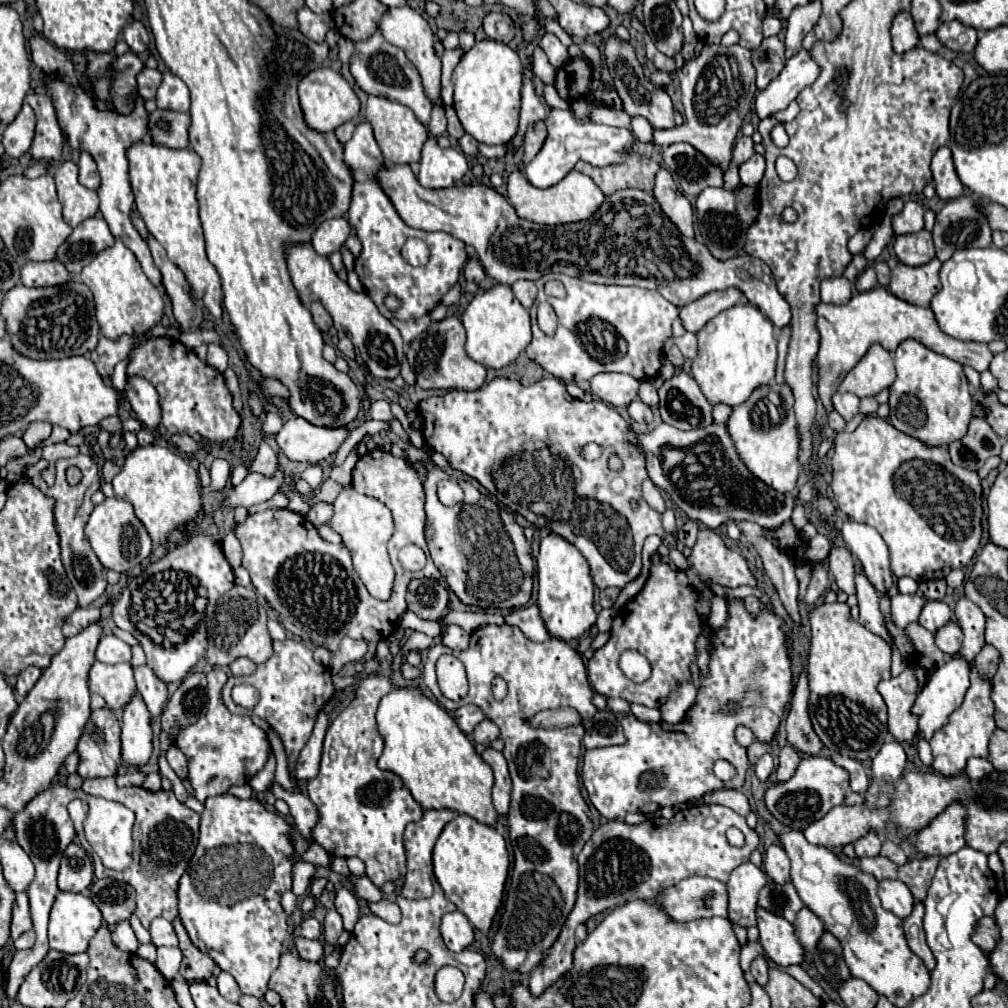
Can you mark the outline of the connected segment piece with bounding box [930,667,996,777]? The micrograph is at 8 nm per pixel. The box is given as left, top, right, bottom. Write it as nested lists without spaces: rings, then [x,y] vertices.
[[[976,667],[972,669],[970,681],[972,681],[972,685],[970,685],[962,705],[952,713],[948,724],[944,725],[940,731],[936,731],[930,739],[932,755],[934,755],[932,769],[946,775],[946,777],[960,775],[970,757],[988,757],[988,743],[990,743],[990,737],[996,729],[994,707],[990,701],[990,689],[992,689],[990,681],[982,681]]]

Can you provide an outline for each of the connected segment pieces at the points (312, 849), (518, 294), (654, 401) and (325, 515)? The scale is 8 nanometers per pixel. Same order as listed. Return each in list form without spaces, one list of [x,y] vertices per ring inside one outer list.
[[[312,843],[308,847],[308,851],[302,853],[302,861],[310,861],[314,865],[320,865],[320,867],[326,867],[330,863],[330,855],[318,845],[318,843]]]
[[[516,281],[514,285],[512,285],[512,293],[514,293],[514,297],[526,307],[526,309],[530,309],[532,307],[532,303],[534,303],[534,299],[536,299],[536,285],[534,285],[534,281]]]
[[[644,381],[644,383],[640,385],[638,397],[640,397],[648,407],[656,407],[656,405],[658,405],[658,391],[656,391],[656,387],[654,387],[650,381]]]
[[[314,503],[310,513],[306,515],[306,519],[312,523],[312,525],[322,525],[322,523],[328,523],[332,519],[332,505],[330,503]]]

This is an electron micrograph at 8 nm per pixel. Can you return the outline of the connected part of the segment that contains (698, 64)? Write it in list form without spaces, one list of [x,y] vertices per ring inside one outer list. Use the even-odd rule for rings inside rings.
[[[704,45],[702,53],[678,71],[678,79],[682,83],[682,105],[686,121],[684,125],[668,131],[654,131],[654,143],[690,143],[704,157],[708,157],[708,161],[728,169],[732,159],[732,143],[758,93],[754,83],[756,69],[752,67],[752,51],[740,45]]]

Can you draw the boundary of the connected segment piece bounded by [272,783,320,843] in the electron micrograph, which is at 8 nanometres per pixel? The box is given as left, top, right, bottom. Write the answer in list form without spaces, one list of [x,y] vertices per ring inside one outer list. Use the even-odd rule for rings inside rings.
[[[274,783],[272,793],[274,793],[276,799],[282,799],[282,801],[288,803],[290,815],[294,817],[294,827],[300,831],[300,835],[308,843],[312,843],[314,841],[312,831],[320,821],[320,811],[316,811],[316,805],[306,795],[300,795],[298,787],[296,787],[294,793],[290,793],[290,791],[284,791],[278,783]]]

